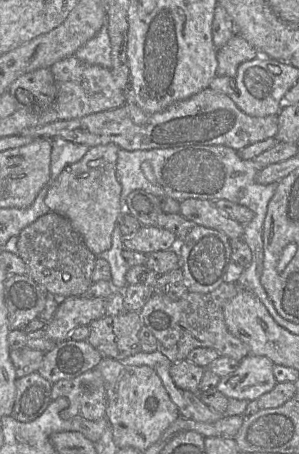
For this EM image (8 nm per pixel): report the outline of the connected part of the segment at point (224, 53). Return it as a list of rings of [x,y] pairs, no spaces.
[[[235,34],[222,48],[217,49],[217,74],[235,78],[239,65],[257,56],[258,51],[242,36]]]

